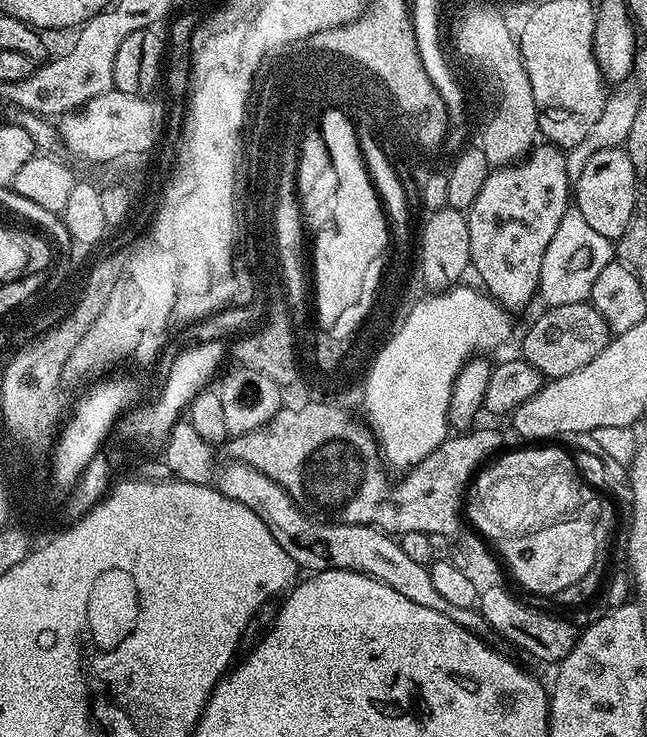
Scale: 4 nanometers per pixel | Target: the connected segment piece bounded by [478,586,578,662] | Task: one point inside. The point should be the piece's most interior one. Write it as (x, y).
(545, 637)

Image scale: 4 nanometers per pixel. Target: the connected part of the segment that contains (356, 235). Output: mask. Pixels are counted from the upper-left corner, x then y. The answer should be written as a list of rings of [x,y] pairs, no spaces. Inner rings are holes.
[[[329,108],[319,117],[322,132],[338,132],[328,136],[328,148],[332,148],[332,160],[336,160],[336,172],[340,172],[340,200],[336,200],[336,236],[324,236],[320,248],[310,248],[320,267],[319,289],[314,294],[320,297],[320,312],[323,321],[333,321],[337,313],[356,299],[363,283],[367,264],[379,252],[381,244],[390,244],[390,223],[379,194],[372,184],[371,175],[360,152],[359,138],[347,111]],[[352,152],[352,164],[346,154]],[[350,174],[350,176],[348,176]]]

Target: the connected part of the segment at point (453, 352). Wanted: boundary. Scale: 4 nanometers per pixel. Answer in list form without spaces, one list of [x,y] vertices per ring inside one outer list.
[[[453,286],[447,290],[441,291],[439,294],[428,294],[425,300],[420,300],[416,305],[414,303],[407,309],[407,316],[403,323],[403,329],[399,335],[389,335],[383,341],[379,351],[375,353],[373,364],[366,368],[368,377],[364,380],[364,416],[363,423],[369,432],[376,438],[376,443],[380,449],[380,455],[385,465],[400,468],[399,470],[407,470],[415,466],[418,462],[422,462],[422,458],[426,458],[434,451],[439,444],[447,440],[450,435],[450,423],[448,411],[451,404],[451,391],[454,390],[455,379],[458,378],[459,372],[462,371],[464,365],[469,360],[479,357],[481,354],[490,354],[495,348],[500,348],[512,336],[512,316],[513,313],[505,308],[499,301],[488,295],[487,291],[476,288],[464,288],[465,286]]]

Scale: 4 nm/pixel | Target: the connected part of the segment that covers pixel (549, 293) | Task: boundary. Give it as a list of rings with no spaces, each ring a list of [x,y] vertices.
[[[569,207],[568,212],[562,214],[562,222],[558,222],[558,230],[554,230],[554,238],[550,238],[550,246],[546,246],[546,254],[542,254],[539,299],[544,299],[543,303],[548,306],[585,303],[591,297],[598,274],[613,260],[613,241],[598,234],[576,207]]]

